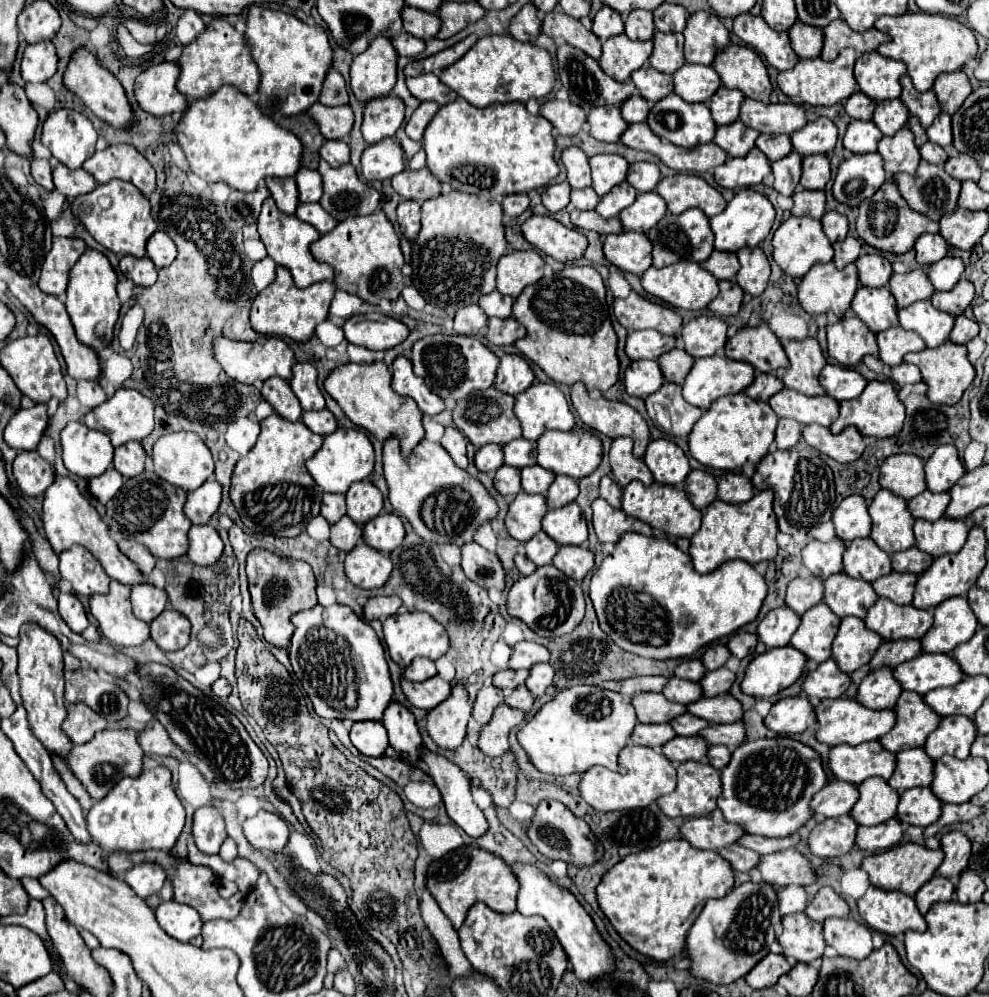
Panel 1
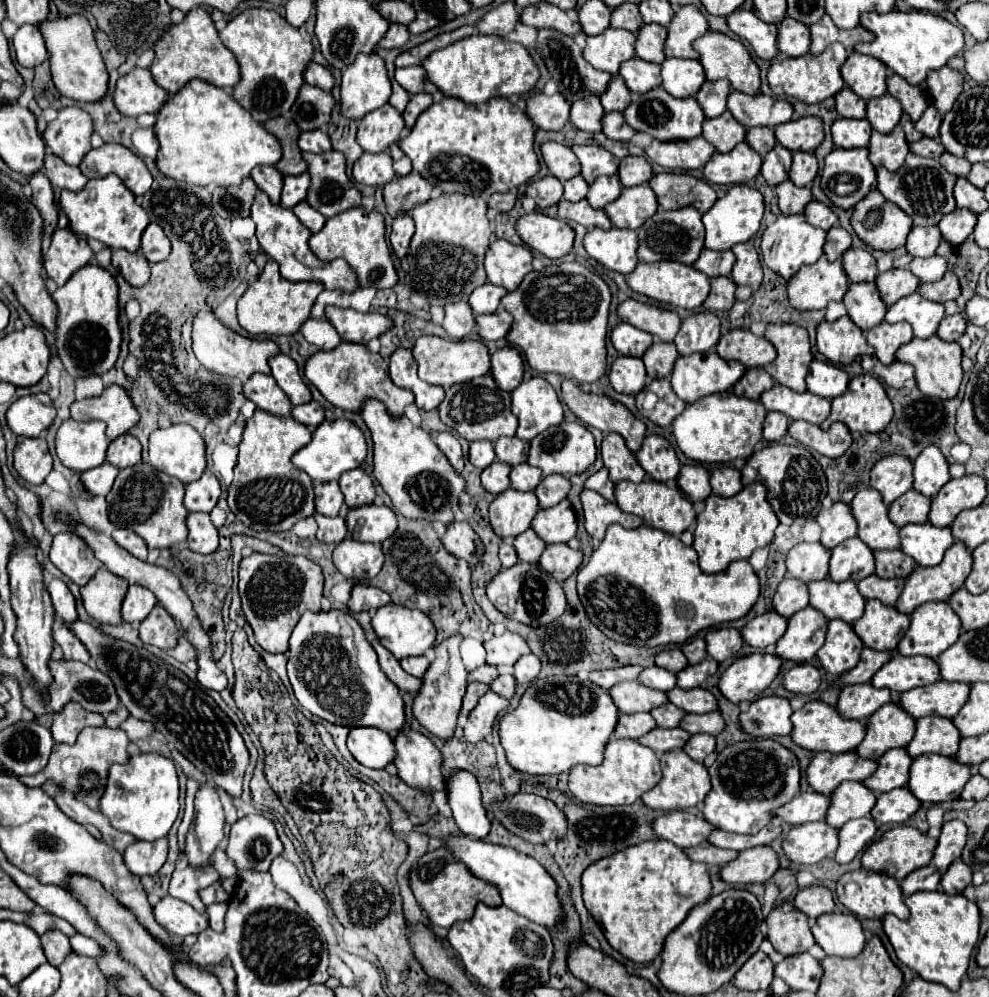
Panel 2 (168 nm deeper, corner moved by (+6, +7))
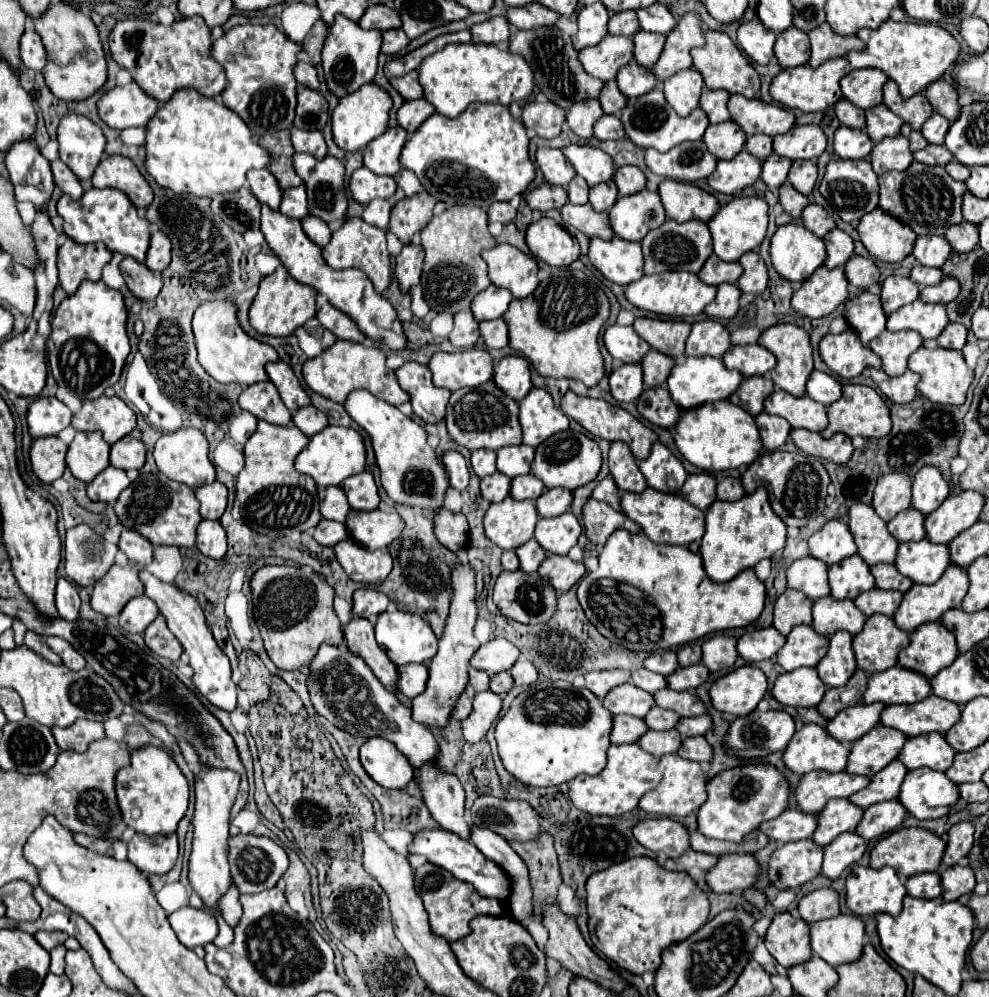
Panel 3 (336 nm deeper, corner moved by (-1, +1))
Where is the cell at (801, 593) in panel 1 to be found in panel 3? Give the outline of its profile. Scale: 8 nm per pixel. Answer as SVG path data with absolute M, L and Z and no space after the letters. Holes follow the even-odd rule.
M788 588L782 596L778 596L776 606L774 606L774 628L782 634L788 636L790 630L798 624L812 624L812 604L806 594Z

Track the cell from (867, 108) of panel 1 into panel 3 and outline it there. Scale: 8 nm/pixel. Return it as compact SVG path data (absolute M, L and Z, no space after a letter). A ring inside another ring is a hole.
M842 98L842 100L834 106L834 112L836 112L836 116L838 116L838 120L840 120L842 126L864 130L864 110L860 110L858 106L854 106L854 104L848 102L846 98Z

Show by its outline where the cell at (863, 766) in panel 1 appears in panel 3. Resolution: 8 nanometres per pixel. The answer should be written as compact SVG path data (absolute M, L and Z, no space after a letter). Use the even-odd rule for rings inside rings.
M806 774L796 786L794 800L806 814L816 814L832 798L848 798L868 786L870 778L852 774Z

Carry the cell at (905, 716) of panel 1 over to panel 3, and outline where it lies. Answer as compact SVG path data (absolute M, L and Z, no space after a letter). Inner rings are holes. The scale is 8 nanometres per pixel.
M884 726L872 728L864 738L852 744L846 772L872 778L900 754L904 742L906 738L898 730L888 730Z

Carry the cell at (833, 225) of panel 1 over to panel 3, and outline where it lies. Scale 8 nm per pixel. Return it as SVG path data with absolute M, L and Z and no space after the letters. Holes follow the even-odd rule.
M808 204L804 210L802 210L802 224L810 230L810 232L814 232L816 236L824 236L828 230L832 230L832 228L836 228L836 224L834 224L834 220L830 218L830 214L826 212L826 208L822 208L822 206L818 206L818 204Z

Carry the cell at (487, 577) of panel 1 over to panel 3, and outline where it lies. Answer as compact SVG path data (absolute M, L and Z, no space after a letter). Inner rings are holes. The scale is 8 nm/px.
M440 508L434 514L434 534L452 552L462 552L464 542L468 542L468 522L464 514L450 512L448 508Z

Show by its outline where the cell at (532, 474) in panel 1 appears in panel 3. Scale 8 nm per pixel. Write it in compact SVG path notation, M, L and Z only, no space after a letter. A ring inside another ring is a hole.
M526 474L526 476L520 476L520 478L512 478L512 484L510 484L510 496L516 498L516 500L530 500L534 502L544 490L544 484L532 476L532 474Z

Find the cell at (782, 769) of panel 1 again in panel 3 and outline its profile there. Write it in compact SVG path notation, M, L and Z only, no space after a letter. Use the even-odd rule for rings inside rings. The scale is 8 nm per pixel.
M746 764L738 766L734 770L720 772L706 784L708 798L700 806L696 818L698 818L698 830L706 838L716 840L728 840L728 842L740 842L746 834L754 832L760 822L772 820L780 816L788 808L788 782L786 778L772 766L762 764Z

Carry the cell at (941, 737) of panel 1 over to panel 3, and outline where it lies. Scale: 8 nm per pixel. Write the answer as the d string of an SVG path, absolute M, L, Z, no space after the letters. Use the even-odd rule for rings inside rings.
M920 734L906 740L904 748L898 754L898 760L908 770L926 766L944 772L948 770L948 766L952 766L954 756L956 752L952 750L952 746L948 748L948 742L944 742L942 734Z

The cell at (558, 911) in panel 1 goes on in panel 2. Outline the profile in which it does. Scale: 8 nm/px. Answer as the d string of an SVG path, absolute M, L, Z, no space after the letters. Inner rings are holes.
M469 836L461 838L449 838L447 848L455 852L455 858L463 862L477 878L495 884L501 890L503 904L511 908L513 912L519 912L521 916L527 916L529 920L543 924L547 928L557 928L565 922L565 912L559 900L559 886L551 878L551 874L531 856L525 856L521 852L515 852L507 846L489 844L483 840L473 840Z

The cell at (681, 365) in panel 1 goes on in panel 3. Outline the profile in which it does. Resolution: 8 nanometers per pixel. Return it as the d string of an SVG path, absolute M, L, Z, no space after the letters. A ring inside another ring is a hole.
M650 350L642 360L640 360L642 372L644 372L644 384L646 386L664 386L670 370L674 368L674 360L668 358L666 354L660 354L656 350Z

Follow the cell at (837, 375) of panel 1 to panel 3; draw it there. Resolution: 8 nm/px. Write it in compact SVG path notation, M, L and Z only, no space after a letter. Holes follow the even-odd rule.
M814 370L806 382L806 394L824 406L830 406L842 396L842 384L830 374Z

